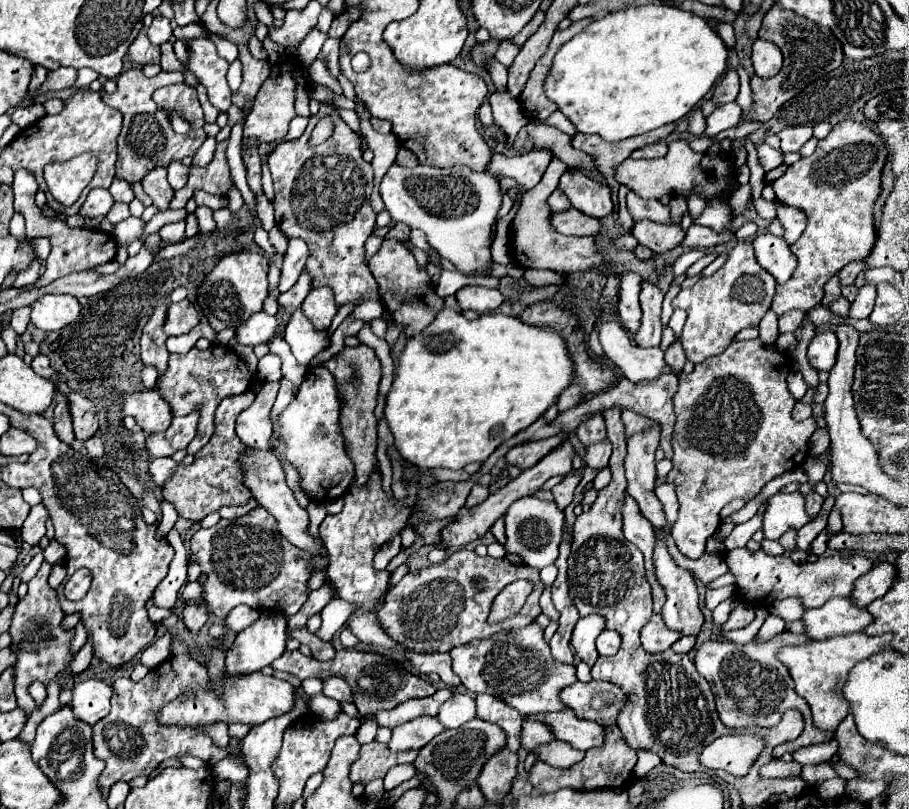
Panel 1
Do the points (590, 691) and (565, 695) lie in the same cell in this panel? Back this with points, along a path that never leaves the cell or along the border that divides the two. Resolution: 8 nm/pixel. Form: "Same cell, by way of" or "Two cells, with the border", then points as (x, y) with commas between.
Same cell, by way of (574, 691)

